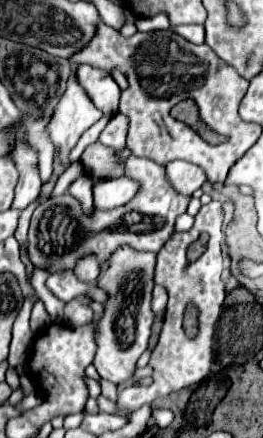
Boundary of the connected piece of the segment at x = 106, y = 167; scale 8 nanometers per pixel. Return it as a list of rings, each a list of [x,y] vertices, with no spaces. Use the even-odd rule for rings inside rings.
[[[99,141],[91,143],[79,163],[83,165],[83,169],[87,169],[91,173],[91,177],[99,177],[99,179],[119,179],[123,175],[123,165],[125,161],[131,157],[131,151],[125,147],[123,151],[115,151]]]

